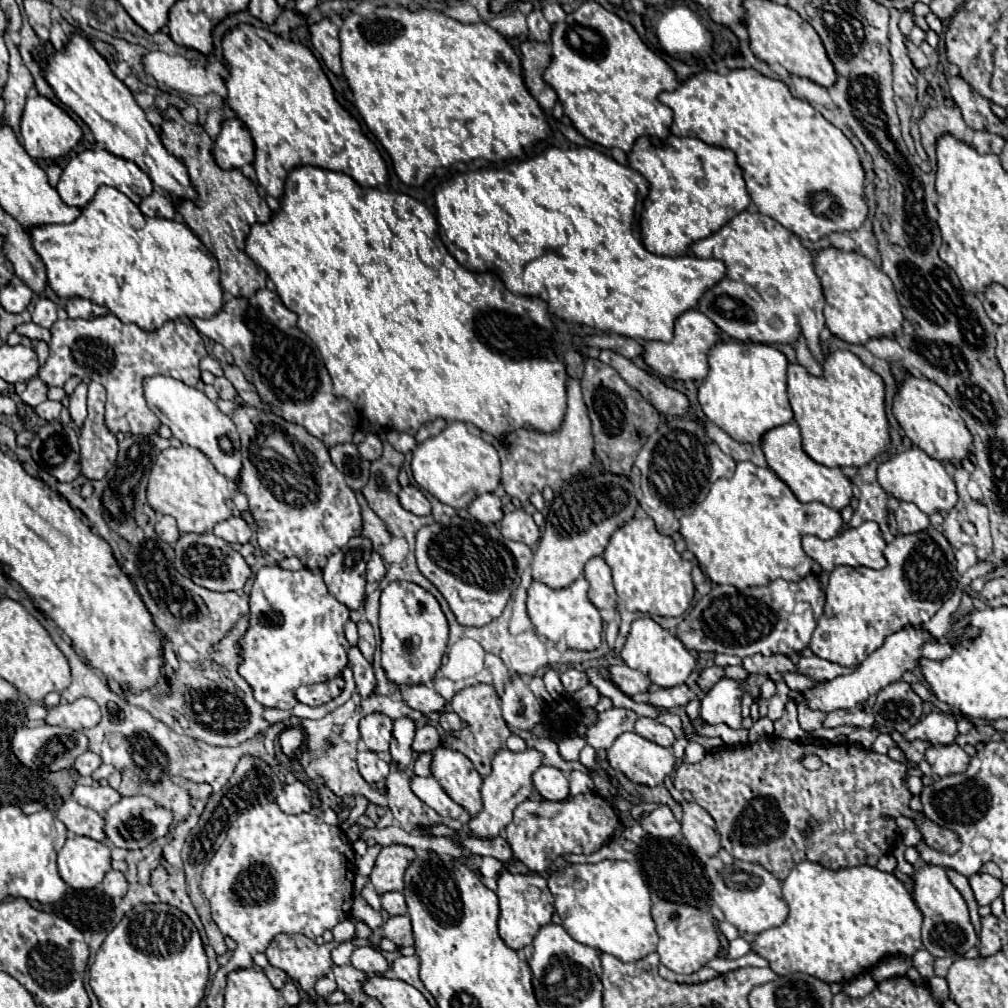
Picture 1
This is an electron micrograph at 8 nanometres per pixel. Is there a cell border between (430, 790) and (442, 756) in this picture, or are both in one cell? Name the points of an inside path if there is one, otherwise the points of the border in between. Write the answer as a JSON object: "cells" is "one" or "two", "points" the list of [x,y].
{"cells":"two","points":[[431,776],[435,777],[437,783],[445,790],[445,793],[455,803],[462,805],[466,811]]}

